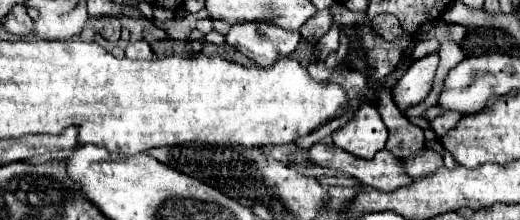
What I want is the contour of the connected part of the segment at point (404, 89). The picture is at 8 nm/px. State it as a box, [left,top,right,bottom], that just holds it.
[393,53,438,111]

